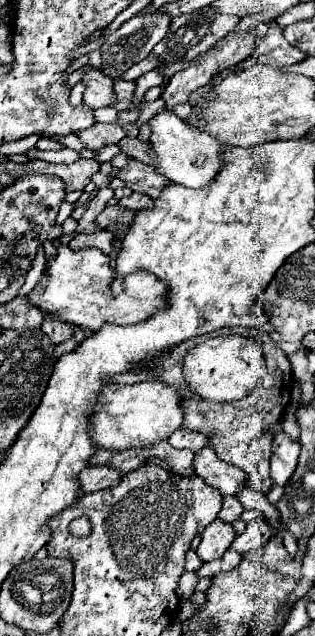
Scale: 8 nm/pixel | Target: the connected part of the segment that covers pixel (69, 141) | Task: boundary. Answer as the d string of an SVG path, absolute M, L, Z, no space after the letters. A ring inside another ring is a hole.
M71 134L67 135L65 137L52 137L51 139L55 139L55 141L59 141L61 145L67 148L75 149L76 151L83 151L86 147L83 145L83 143L80 141L77 135Z

